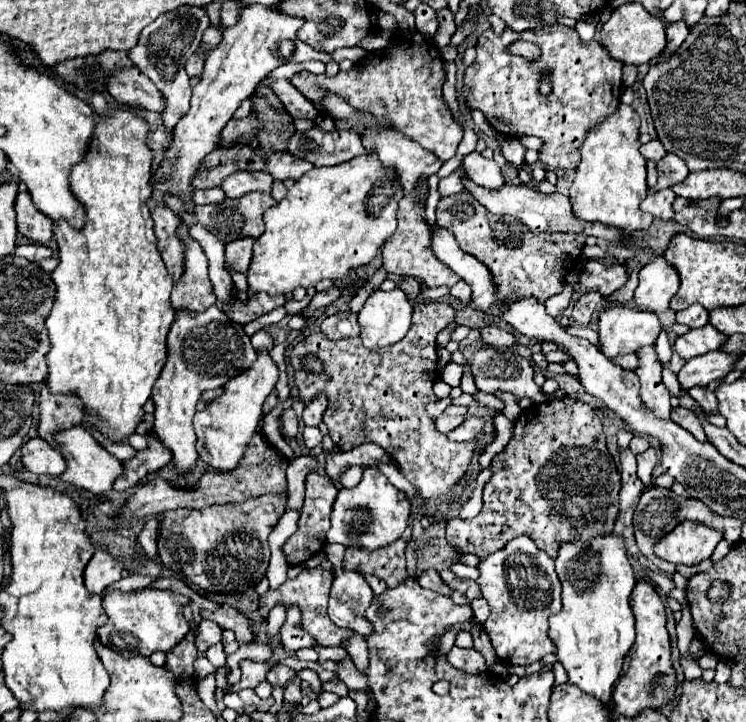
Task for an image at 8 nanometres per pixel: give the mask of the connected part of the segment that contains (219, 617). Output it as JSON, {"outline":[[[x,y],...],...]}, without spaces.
{"outline":[[[220,606],[218,610],[214,612],[204,612],[200,610],[200,616],[202,618],[210,618],[210,620],[216,620],[220,624],[220,628],[230,628],[236,632],[236,640],[238,642],[248,642],[252,640],[252,628],[250,628],[250,622],[246,616],[238,614],[236,610],[232,610],[230,606]]]}

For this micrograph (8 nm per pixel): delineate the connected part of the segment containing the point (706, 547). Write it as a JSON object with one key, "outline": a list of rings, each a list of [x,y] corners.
{"outline":[[[686,520],[656,542],[654,554],[660,560],[672,562],[672,564],[694,566],[710,558],[720,540],[722,540],[720,532],[708,526],[702,526],[700,522]]]}

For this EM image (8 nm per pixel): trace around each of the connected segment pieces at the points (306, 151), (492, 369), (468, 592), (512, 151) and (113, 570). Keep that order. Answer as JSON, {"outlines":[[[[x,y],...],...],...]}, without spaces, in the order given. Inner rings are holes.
{"outlines":[[[[320,128],[296,132],[288,142],[288,152],[314,162],[316,166],[336,166],[350,162],[356,156],[368,154],[360,144],[360,136],[352,130],[334,130],[324,132]]],[[[482,348],[478,350],[472,360],[470,360],[470,370],[474,374],[474,382],[476,382],[476,388],[480,392],[498,392],[498,390],[506,390],[506,392],[512,392],[516,394],[518,398],[530,398],[532,402],[540,404],[540,402],[546,402],[548,396],[544,394],[544,390],[534,382],[534,366],[528,358],[524,356],[518,356],[514,354],[512,350],[496,350],[496,348]]],[[[442,570],[440,576],[442,576],[442,580],[444,580],[452,590],[464,594],[468,600],[474,600],[474,598],[480,598],[480,596],[482,596],[482,594],[480,594],[480,588],[478,588],[478,584],[476,584],[474,580],[460,580],[460,578],[454,576],[452,570]]],[[[498,138],[498,142],[500,142],[500,148],[502,148],[502,154],[504,154],[504,158],[510,162],[510,164],[514,164],[514,166],[520,166],[522,162],[524,162],[524,156],[526,156],[526,148],[516,140],[516,138],[512,138],[510,142],[502,142],[502,138]]],[[[98,550],[92,560],[88,562],[84,570],[84,582],[88,584],[88,590],[94,594],[104,594],[104,590],[122,578],[122,560],[114,558],[110,552]]]]}

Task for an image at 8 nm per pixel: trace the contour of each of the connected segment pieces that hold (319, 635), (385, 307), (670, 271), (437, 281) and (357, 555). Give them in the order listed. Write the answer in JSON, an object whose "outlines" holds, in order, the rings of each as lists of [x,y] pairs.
{"outlines":[[[[310,568],[310,570],[302,570],[294,580],[286,580],[280,588],[276,590],[268,590],[266,594],[260,596],[260,616],[266,618],[268,612],[276,606],[276,604],[282,604],[284,608],[290,608],[290,606],[298,606],[300,608],[300,614],[302,614],[302,630],[306,630],[320,646],[342,646],[342,642],[346,642],[350,636],[354,636],[356,632],[348,630],[348,628],[340,628],[336,626],[328,614],[326,614],[326,608],[328,608],[328,596],[330,596],[330,588],[332,588],[332,582],[334,582],[334,572],[332,570],[324,570],[324,568]]],[[[394,288],[390,292],[376,290],[370,294],[362,310],[358,312],[358,324],[362,330],[362,344],[366,348],[382,348],[392,346],[394,342],[400,342],[412,324],[412,302],[406,298],[406,294],[400,288]]],[[[664,256],[652,258],[640,270],[640,282],[634,292],[634,306],[654,314],[670,310],[670,300],[678,290],[678,274]]],[[[402,198],[398,206],[398,228],[394,236],[384,244],[382,248],[382,260],[384,270],[388,274],[402,274],[402,276],[414,276],[420,280],[426,280],[428,286],[454,286],[460,278],[454,274],[446,264],[442,264],[430,250],[430,228],[426,226],[424,212],[414,206],[412,198]]],[[[404,540],[390,546],[390,550],[382,550],[382,554],[366,554],[366,550],[346,548],[342,568],[356,570],[362,574],[374,574],[380,580],[384,580],[388,588],[394,588],[408,578],[404,548],[406,548]]]]}

